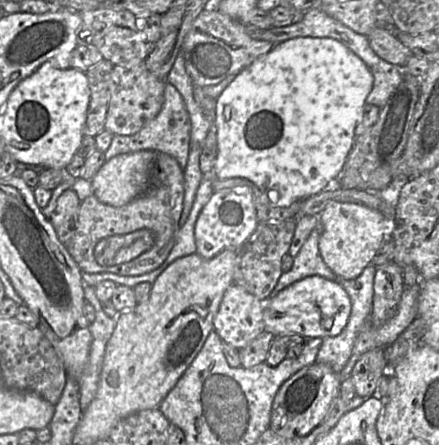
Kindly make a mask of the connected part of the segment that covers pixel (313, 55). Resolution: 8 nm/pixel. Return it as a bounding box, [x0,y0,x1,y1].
[212,37,374,207]

